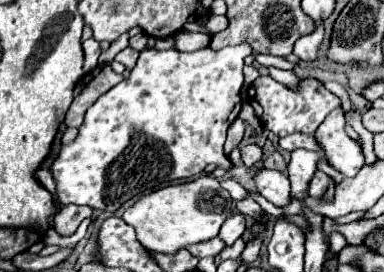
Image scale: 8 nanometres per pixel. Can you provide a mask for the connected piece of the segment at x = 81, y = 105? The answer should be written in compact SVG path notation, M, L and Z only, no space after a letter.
M108 64L106 66L98 66L94 72L90 72L86 76L86 82L78 82L76 90L74 90L74 102L70 104L68 112L66 112L66 126L80 126L84 120L84 112L104 94L108 92L114 84L122 82L124 76L116 74Z

